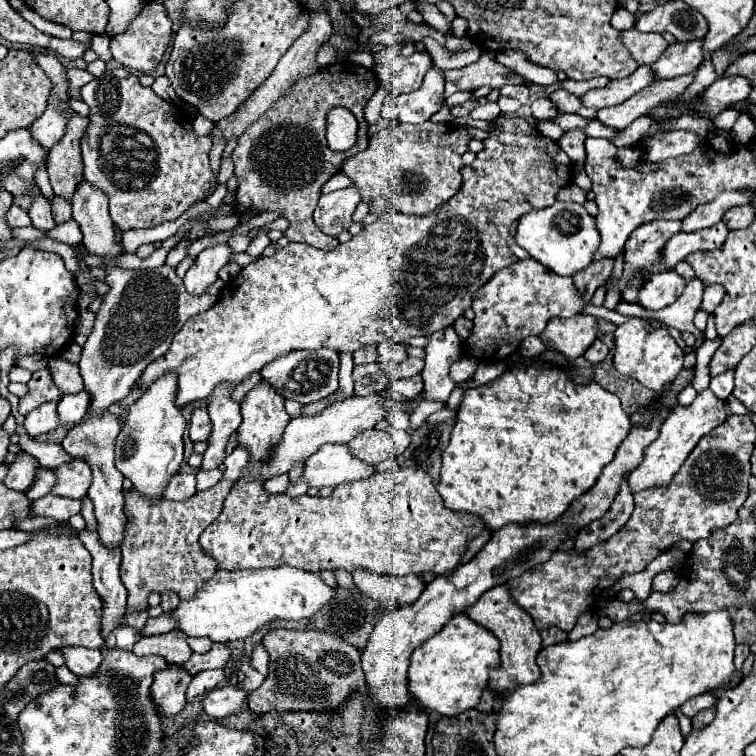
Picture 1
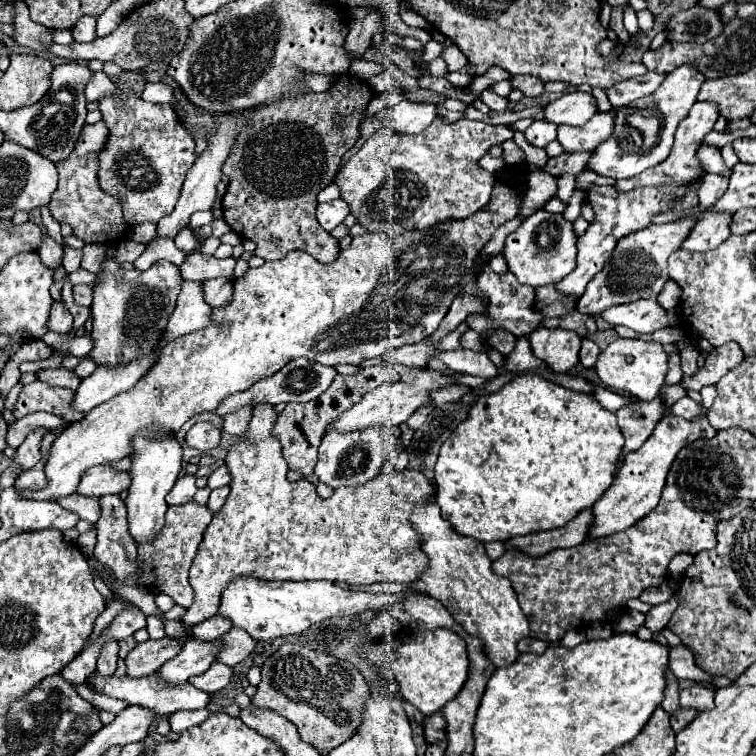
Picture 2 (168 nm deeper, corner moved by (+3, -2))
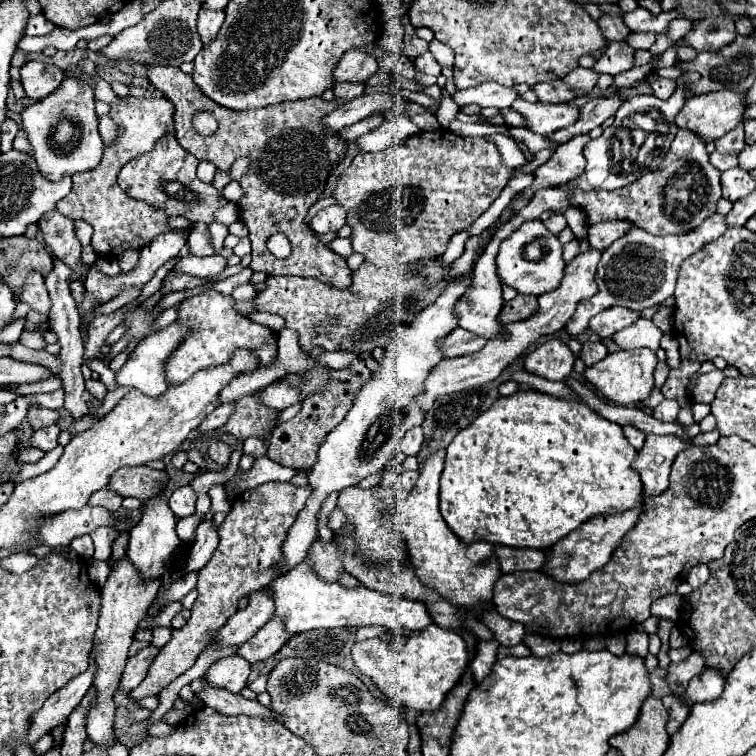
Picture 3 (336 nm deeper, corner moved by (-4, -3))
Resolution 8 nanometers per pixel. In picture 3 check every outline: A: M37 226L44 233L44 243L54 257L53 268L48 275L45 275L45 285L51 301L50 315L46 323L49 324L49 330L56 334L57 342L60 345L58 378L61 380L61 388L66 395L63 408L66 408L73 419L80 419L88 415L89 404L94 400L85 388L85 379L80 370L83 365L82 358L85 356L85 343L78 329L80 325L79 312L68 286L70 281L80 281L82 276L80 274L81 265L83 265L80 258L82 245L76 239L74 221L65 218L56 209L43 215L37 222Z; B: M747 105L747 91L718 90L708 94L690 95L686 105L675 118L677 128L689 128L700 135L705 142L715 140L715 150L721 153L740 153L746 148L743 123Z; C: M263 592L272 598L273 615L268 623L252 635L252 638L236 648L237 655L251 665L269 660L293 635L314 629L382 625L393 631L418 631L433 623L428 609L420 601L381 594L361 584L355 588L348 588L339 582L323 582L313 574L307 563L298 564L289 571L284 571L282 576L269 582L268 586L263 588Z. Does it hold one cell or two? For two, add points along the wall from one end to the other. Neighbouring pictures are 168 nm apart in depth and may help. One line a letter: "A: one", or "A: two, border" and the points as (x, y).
A: two, border (54, 258), (60, 257), (71, 268), (71, 280)
B: two, border (742, 125), (739, 124), (730, 129), (715, 141)
C: two, border (271, 616), (281, 623), (286, 632), (293, 634)

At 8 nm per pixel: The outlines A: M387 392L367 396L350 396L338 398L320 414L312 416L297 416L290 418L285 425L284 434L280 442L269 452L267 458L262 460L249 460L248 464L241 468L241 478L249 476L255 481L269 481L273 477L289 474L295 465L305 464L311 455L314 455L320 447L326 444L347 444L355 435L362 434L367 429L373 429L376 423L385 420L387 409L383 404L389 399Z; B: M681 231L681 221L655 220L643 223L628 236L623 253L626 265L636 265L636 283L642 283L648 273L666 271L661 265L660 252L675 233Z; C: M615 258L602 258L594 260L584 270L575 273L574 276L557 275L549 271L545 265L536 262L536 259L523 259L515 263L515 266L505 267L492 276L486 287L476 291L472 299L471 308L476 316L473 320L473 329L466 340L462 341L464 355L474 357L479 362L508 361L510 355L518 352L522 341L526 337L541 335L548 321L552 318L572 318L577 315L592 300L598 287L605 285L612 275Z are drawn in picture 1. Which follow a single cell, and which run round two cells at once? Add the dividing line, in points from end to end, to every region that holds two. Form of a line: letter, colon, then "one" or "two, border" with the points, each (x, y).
A: one
B: one
C: two, border (573, 276), (572, 282), (588, 301)

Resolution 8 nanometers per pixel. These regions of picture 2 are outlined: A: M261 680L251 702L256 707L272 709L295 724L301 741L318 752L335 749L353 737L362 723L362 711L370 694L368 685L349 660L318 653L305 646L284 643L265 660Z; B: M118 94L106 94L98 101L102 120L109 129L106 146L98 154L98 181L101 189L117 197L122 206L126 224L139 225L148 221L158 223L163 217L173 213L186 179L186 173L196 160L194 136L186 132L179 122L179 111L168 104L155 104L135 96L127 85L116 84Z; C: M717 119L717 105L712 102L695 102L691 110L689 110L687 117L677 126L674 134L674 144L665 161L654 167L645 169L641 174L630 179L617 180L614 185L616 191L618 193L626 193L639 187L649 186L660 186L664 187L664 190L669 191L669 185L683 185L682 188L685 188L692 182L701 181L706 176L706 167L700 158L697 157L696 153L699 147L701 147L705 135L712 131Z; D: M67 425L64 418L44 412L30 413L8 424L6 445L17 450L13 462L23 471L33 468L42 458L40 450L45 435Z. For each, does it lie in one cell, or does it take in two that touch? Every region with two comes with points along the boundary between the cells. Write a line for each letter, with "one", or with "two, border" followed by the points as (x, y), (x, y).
A: one
B: one
C: one
D: two, border (48, 431), (44, 427), (35, 428), (20, 443), (17, 449)

